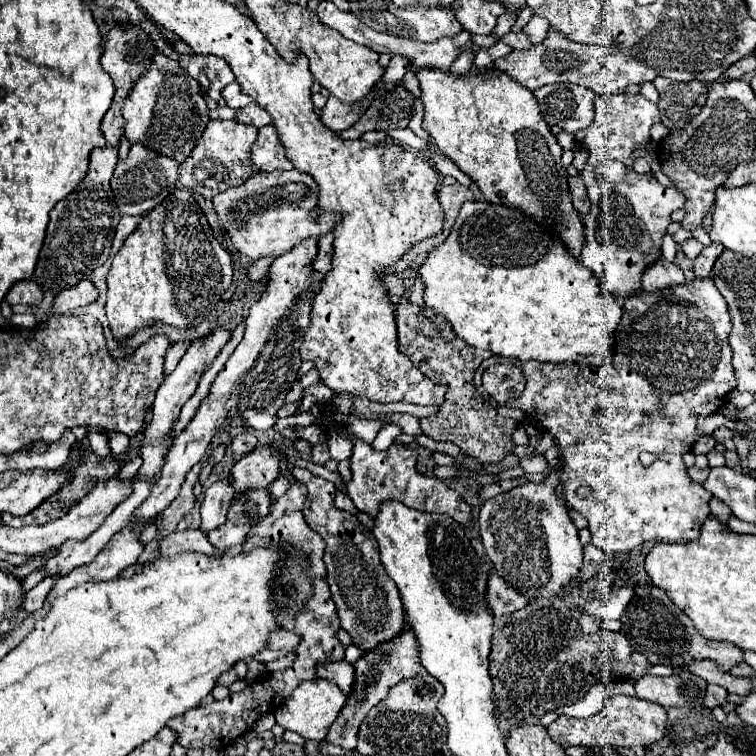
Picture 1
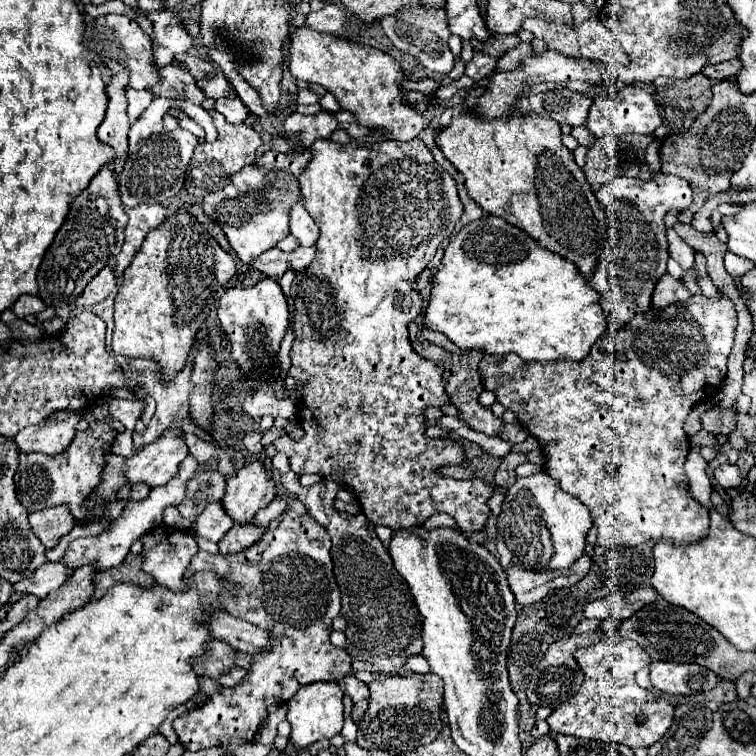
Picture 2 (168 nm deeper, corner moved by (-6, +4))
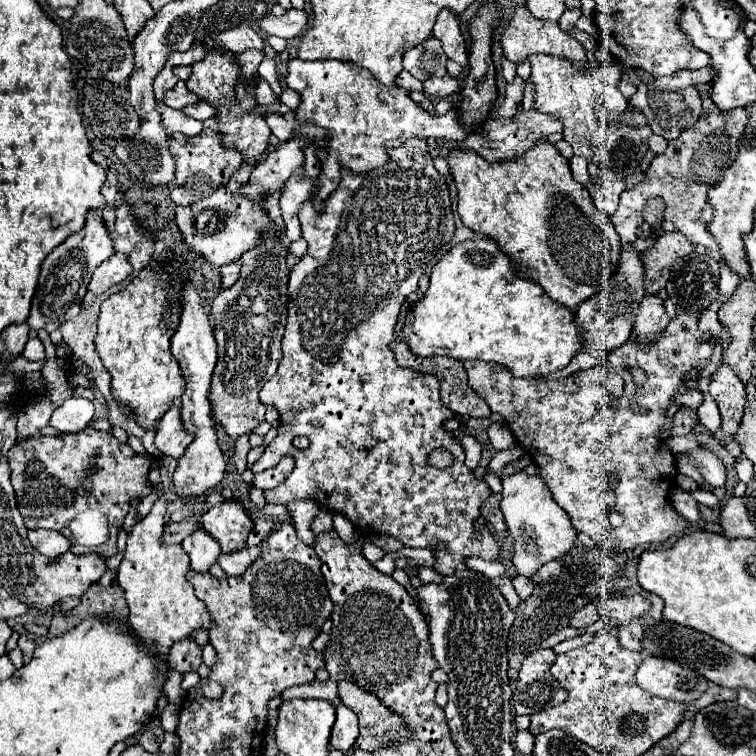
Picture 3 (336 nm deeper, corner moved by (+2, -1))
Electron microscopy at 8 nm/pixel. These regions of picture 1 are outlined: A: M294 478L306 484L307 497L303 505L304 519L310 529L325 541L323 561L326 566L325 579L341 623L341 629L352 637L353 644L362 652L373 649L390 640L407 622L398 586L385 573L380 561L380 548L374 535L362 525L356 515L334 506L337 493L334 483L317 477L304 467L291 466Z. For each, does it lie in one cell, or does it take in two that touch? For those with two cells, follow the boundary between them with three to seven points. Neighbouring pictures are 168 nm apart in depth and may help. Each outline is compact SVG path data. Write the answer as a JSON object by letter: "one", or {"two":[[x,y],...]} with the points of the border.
{"A":"one"}

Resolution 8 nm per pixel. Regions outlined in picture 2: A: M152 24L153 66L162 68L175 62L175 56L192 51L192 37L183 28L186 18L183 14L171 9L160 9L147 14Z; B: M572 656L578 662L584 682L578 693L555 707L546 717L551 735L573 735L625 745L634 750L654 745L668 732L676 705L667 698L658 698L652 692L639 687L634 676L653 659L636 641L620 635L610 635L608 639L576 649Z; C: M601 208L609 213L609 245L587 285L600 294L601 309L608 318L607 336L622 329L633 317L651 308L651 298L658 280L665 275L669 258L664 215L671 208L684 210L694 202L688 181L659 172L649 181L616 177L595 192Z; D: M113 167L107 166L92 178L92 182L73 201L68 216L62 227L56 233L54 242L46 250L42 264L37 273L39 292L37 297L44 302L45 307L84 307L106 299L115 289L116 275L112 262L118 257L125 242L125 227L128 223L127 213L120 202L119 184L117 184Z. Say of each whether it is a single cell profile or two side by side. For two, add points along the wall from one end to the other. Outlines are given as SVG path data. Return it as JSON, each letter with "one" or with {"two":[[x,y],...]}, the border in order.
{"A":"one","B":"one","C":"one","D":{"two":[[111,263],[106,264],[87,283],[75,301],[75,305]]}}

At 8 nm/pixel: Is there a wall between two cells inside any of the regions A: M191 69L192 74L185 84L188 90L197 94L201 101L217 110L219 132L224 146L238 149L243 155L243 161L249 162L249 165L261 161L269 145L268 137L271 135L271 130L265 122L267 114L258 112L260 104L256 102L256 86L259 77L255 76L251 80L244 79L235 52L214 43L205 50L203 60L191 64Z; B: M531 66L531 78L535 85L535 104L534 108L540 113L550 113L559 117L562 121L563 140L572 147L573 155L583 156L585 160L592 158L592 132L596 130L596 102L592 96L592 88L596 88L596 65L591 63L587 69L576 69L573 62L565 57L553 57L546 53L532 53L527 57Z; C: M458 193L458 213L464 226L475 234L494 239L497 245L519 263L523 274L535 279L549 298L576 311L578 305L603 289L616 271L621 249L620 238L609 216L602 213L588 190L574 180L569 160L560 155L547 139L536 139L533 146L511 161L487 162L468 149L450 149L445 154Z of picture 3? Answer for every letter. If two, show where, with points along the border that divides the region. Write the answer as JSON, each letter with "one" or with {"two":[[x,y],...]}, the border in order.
{"A":"one","B":"one","C":"one"}

